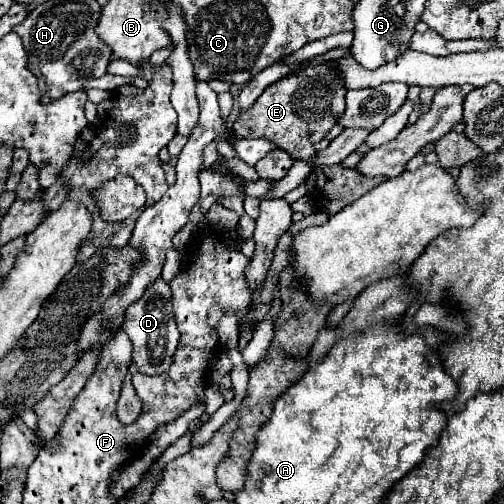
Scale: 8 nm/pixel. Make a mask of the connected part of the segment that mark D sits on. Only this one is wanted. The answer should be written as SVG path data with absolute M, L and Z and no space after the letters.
M159 277L153 285L147 287L143 297L125 311L123 331L129 335L133 343L133 359L129 365L129 375L133 373L163 375L165 371L169 371L169 365L173 361L173 355L179 343L179 331L173 319L173 299L171 299L169 283L165 283Z

